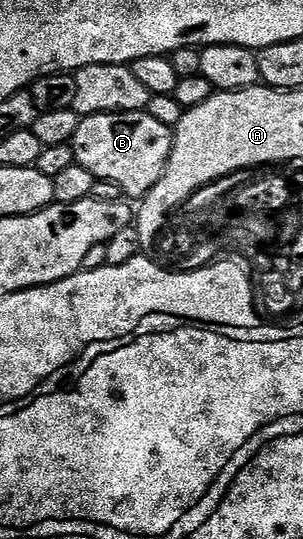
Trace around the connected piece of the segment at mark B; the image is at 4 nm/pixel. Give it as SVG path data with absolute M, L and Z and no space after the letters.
M149 111L83 116L72 141L74 159L94 175L95 181L115 184L127 197L145 198L166 173L174 150L174 134L175 129L156 122Z

